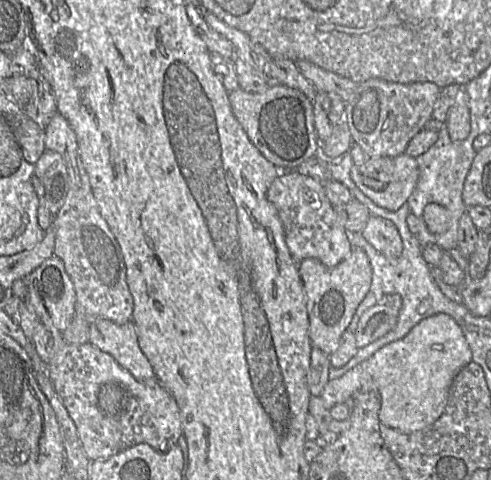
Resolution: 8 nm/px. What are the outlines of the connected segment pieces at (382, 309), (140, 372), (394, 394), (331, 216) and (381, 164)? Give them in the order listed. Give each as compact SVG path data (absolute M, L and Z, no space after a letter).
M388 295L386 298L385 303L376 303L360 317L355 331L358 348L374 342L395 327L402 300L399 295Z
M95 318L89 324L89 343L110 354L137 380L156 384L156 375L140 349L132 322L118 324L105 318Z
M445 313L417 323L403 338L386 344L371 357L336 379L329 379L321 398L331 409L352 397L364 384L375 384L380 396L380 423L403 433L433 424L443 413L456 374L472 361L472 352L461 327Z
M282 171L269 186L266 197L278 212L286 245L295 261L315 258L328 267L334 267L350 254L352 246L346 230L324 192L321 178L297 171Z
M403 153L395 157L370 157L363 164L353 164L350 175L362 193L376 205L389 211L397 211L414 191L419 168L415 158Z

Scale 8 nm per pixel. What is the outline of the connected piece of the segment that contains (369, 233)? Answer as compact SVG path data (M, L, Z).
M370 215L362 236L378 252L389 259L398 258L402 252L402 239L393 222Z

